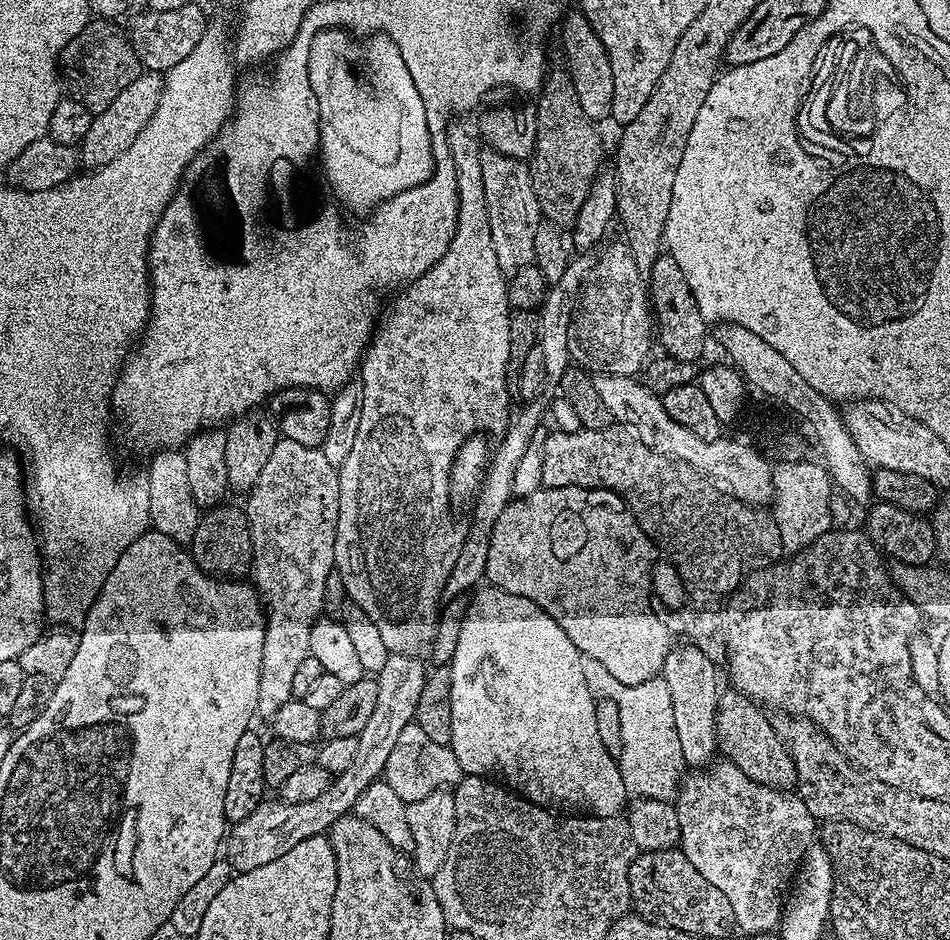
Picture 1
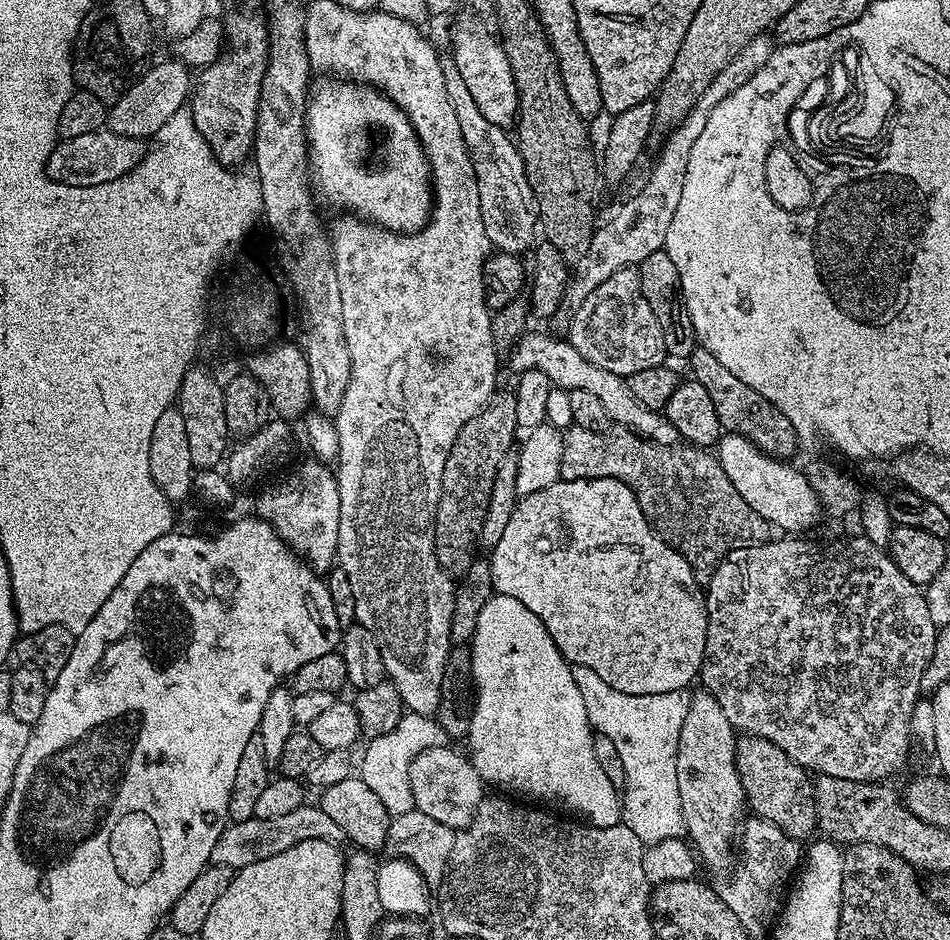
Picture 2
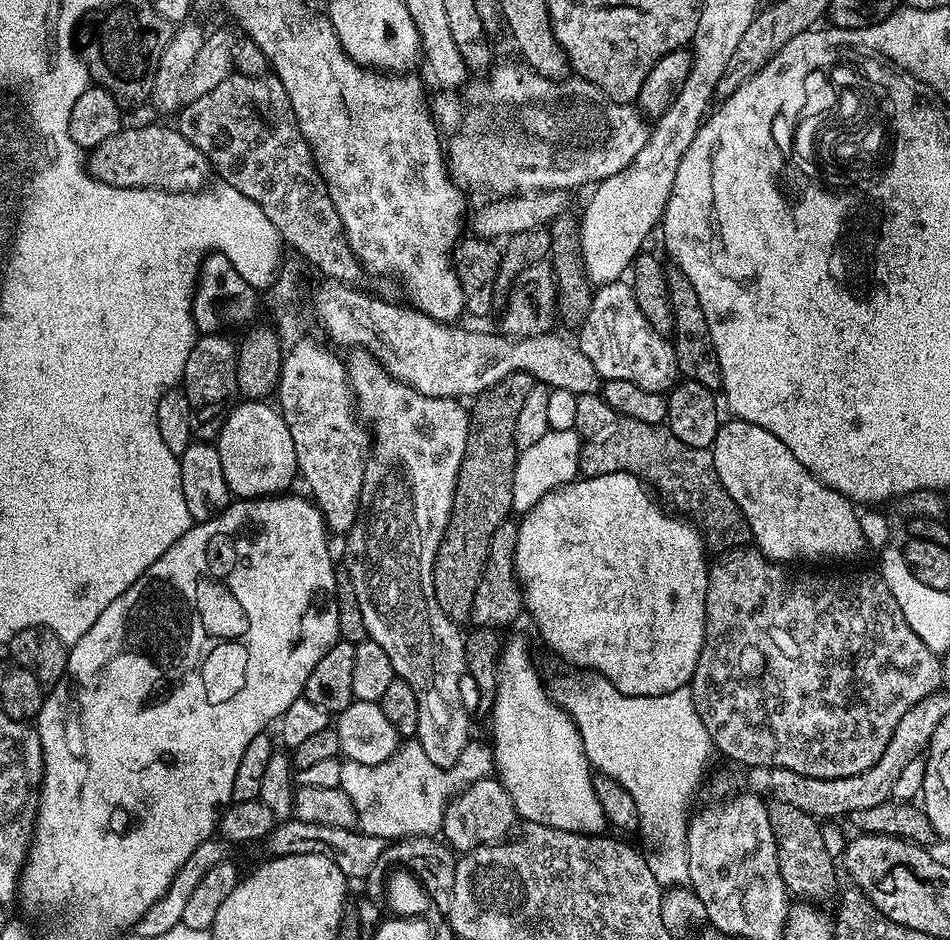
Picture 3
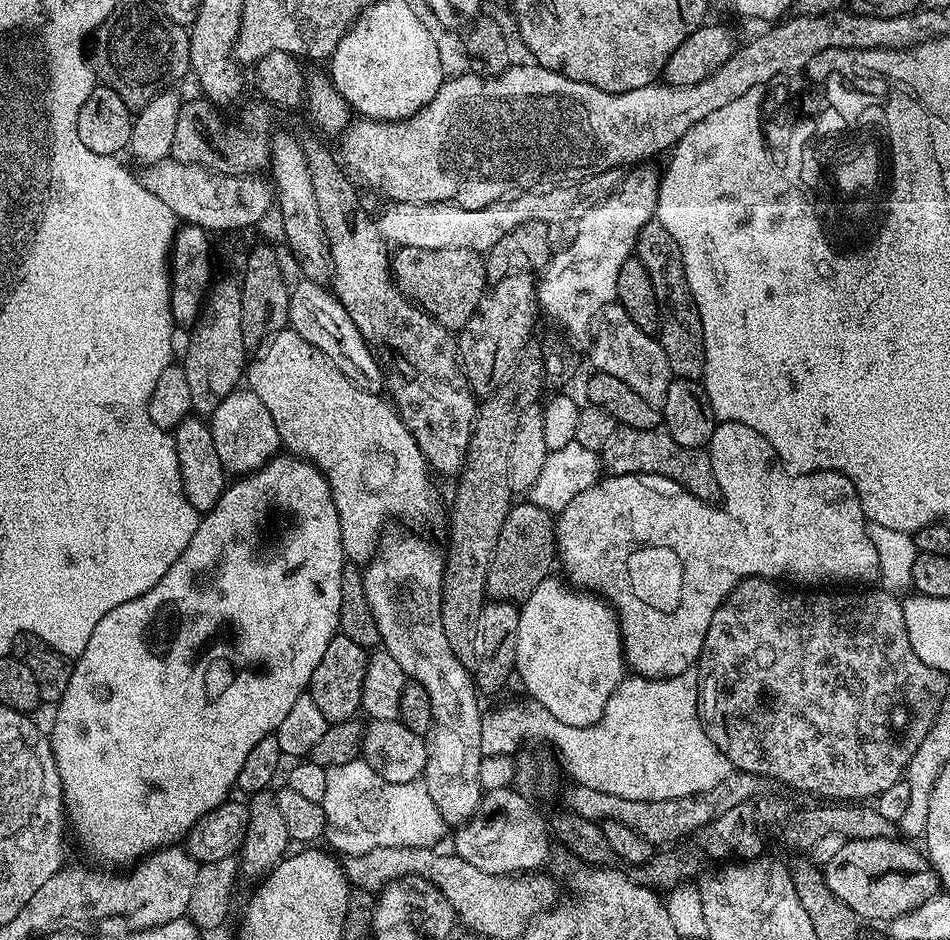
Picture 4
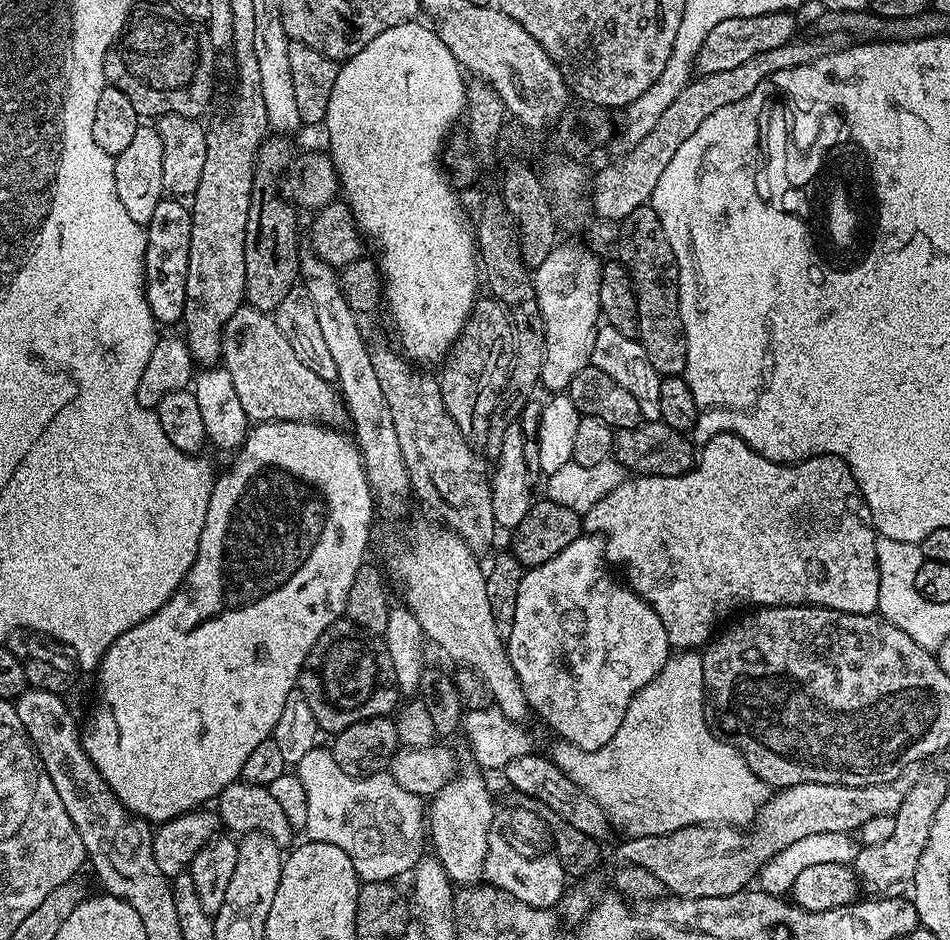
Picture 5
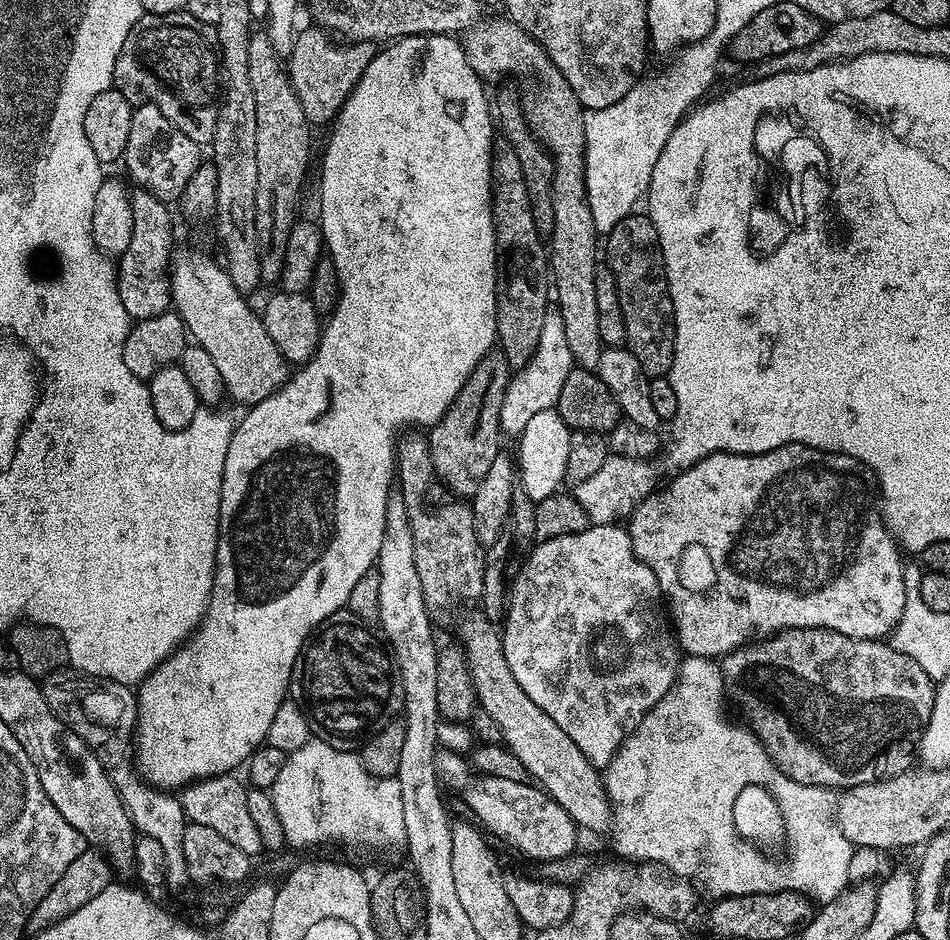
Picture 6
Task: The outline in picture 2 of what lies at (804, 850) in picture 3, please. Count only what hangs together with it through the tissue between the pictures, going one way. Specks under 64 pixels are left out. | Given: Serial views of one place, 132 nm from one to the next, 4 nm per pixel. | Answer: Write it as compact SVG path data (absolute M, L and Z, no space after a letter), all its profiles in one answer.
M741 735L736 742L736 764L747 807L753 808L756 811L753 813L759 819L769 820L774 826L778 826L778 830L782 830L789 840L797 842L807 841L813 835L811 832L817 831L816 797L813 781L806 769L794 763L781 748L774 746L774 742L761 736Z

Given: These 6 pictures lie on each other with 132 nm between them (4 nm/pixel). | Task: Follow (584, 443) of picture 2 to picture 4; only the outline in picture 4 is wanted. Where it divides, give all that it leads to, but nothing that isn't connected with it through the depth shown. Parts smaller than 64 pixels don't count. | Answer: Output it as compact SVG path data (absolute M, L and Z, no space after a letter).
M618 426L598 455L603 471L608 474L665 476L683 491L705 502L711 501L712 495L715 497L718 492L718 473L713 457L704 448L678 446L678 442L674 442L674 438L670 438L670 434L660 428L634 430Z

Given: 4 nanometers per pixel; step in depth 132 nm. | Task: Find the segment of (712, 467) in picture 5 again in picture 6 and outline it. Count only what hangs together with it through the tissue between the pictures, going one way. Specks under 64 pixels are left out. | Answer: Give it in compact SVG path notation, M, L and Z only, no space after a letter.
M787 444L753 456L716 452L673 476L676 477L669 482L668 488L661 487L635 508L632 515L627 517L626 527L634 554L646 562L646 566L650 566L658 578L674 635L687 655L723 658L735 648L743 648L757 638L775 636L788 628L829 628L831 632L846 634L850 638L879 640L887 637L902 618L903 606L906 604L905 561L900 560L902 549L884 525L874 477L862 462L837 452L820 452L804 444Z

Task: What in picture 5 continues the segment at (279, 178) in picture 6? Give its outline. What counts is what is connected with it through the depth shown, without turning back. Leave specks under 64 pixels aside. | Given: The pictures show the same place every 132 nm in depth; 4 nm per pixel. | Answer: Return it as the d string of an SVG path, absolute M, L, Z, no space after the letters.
M272 134L260 147L256 155L256 176L252 179L250 218L246 222L246 304L269 314L282 306L282 298L286 298L286 294L290 294L300 280L302 247L296 237L297 209L287 199L284 201L276 189L276 179L293 167L292 142L279 134Z

